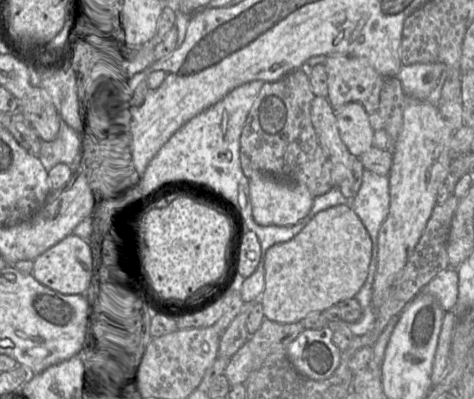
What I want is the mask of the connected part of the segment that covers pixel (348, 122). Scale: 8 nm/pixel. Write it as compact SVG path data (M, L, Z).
M349 102L335 108L340 137L350 153L359 157L373 146L374 129L362 104Z

